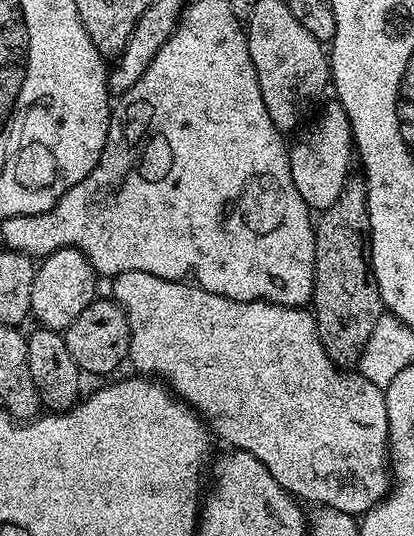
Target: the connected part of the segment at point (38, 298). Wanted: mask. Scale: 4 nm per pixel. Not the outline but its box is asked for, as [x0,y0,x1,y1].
[30,247,98,332]

